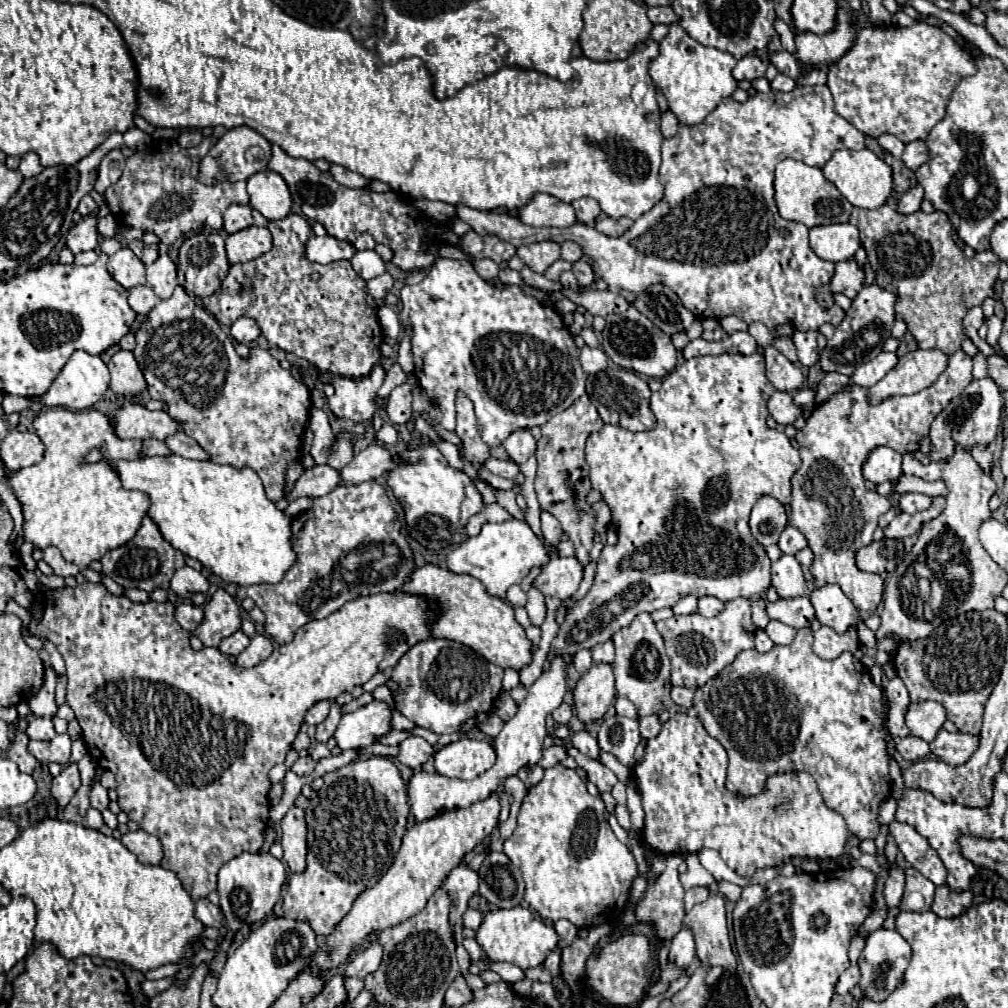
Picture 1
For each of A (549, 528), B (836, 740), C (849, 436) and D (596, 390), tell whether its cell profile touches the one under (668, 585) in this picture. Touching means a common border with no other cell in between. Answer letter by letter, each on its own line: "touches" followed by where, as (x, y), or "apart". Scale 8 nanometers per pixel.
A: apart
B: apart
C: touches (792, 476)
D: touches (638, 431)

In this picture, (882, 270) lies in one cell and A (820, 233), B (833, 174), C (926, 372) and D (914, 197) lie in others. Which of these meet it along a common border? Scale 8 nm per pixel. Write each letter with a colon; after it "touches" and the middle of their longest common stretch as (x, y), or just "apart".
A: touches (858, 231)
B: touches (875, 207)
C: touches (936, 348)
D: touches (900, 212)

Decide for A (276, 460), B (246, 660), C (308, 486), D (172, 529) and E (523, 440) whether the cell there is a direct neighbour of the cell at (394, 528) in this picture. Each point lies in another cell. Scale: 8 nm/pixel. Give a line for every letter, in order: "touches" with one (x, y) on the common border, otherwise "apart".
A: apart
B: touches (268, 637)
C: touches (327, 493)
D: touches (286, 570)
E: apart

